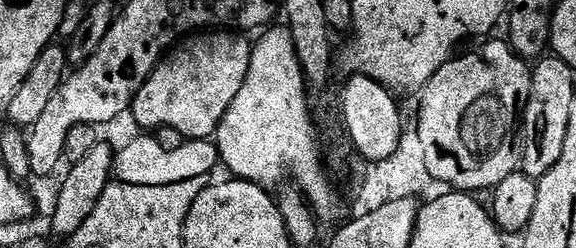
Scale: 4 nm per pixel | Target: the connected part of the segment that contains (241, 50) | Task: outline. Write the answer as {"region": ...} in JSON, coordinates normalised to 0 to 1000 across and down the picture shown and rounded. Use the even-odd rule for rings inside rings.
{"region":[[[351,129],[339,153],[344,153],[339,169],[318,165],[307,194],[297,198],[269,266],[260,319],[247,343],[243,371],[233,391],[229,464],[233,460],[234,484],[253,520],[248,528],[267,532],[290,508],[306,516],[306,532],[313,532],[323,565],[352,565],[351,556],[361,552],[363,540],[365,552],[377,544],[389,452],[396,452],[403,403],[410,403],[410,371],[417,371],[424,306],[431,306],[438,185],[432,165],[427,173],[420,157],[425,149],[408,145],[399,129]]]}

